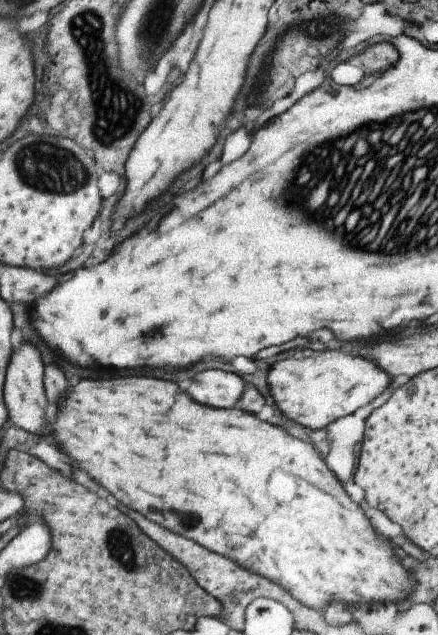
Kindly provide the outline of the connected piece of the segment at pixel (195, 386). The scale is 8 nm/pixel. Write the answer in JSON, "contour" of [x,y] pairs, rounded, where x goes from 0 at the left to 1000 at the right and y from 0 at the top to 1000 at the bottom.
{"contour":[[[468,583],[436,595],[427,620],[463,639],[527,643],[548,628],[555,613],[557,598],[548,592],[505,583]]]}

